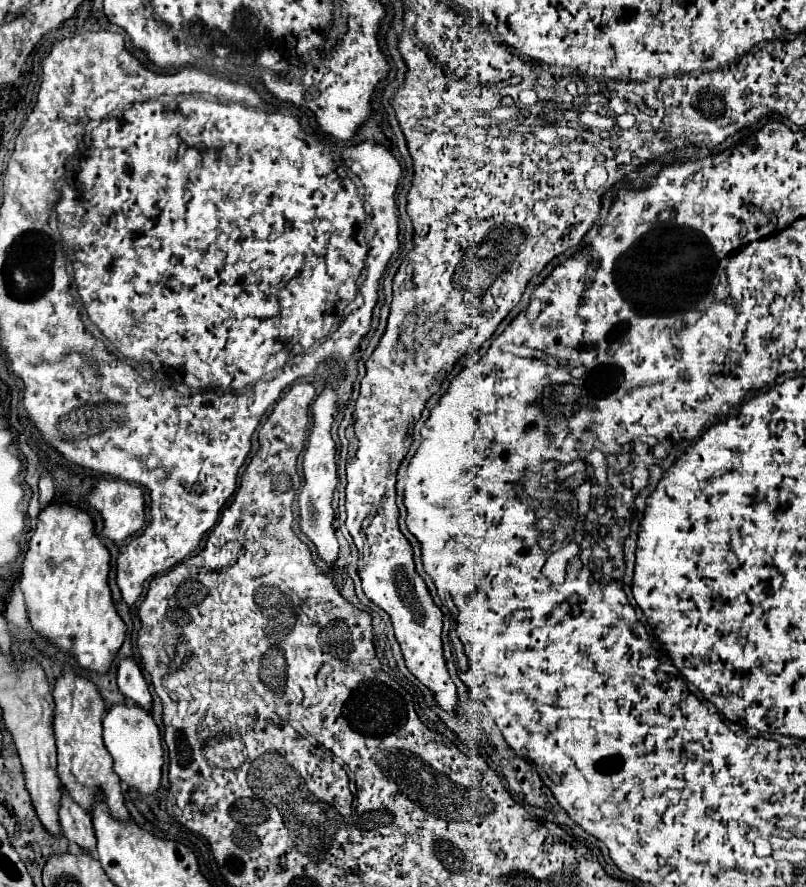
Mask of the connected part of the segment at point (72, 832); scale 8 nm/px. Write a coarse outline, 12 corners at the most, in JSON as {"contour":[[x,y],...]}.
{"contour":[[63,790],[59,820],[65,838],[93,856],[91,816]]}

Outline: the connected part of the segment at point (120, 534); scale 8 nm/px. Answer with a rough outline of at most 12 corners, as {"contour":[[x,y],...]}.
{"contour":[[99,480],[85,496],[103,536],[123,542],[143,526],[143,492],[125,480]]}

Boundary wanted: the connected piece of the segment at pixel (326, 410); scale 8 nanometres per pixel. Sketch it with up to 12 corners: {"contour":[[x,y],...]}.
{"contour":[[337,374],[311,406],[303,456],[301,530],[319,558],[337,560],[331,496],[337,486]]}

